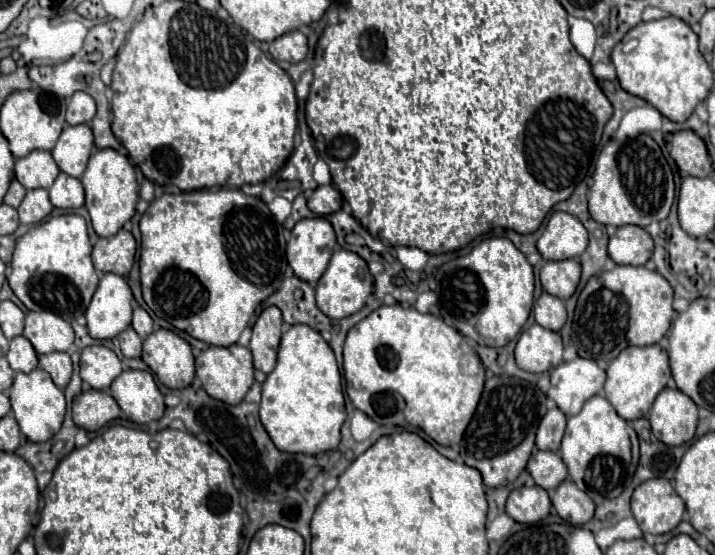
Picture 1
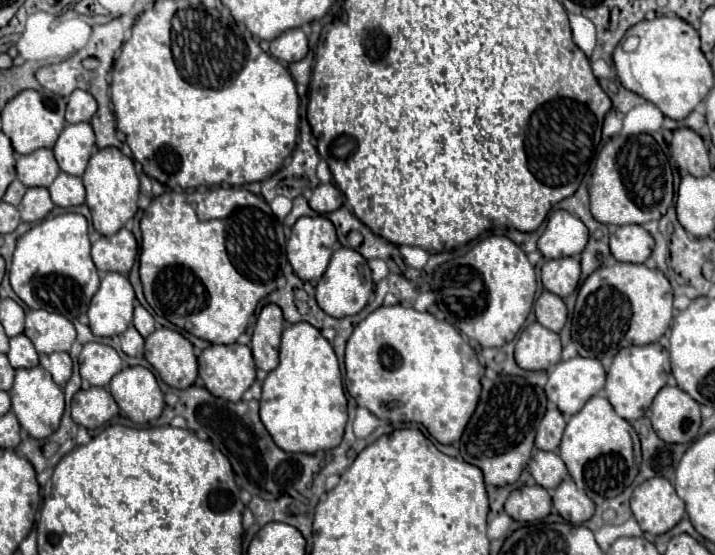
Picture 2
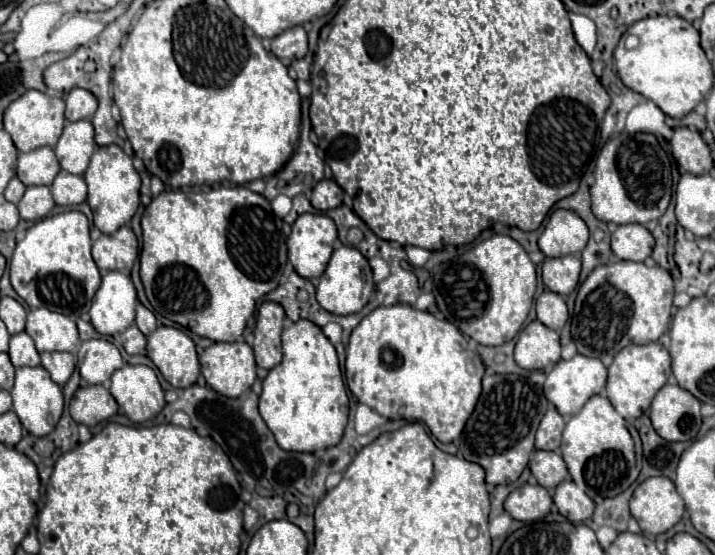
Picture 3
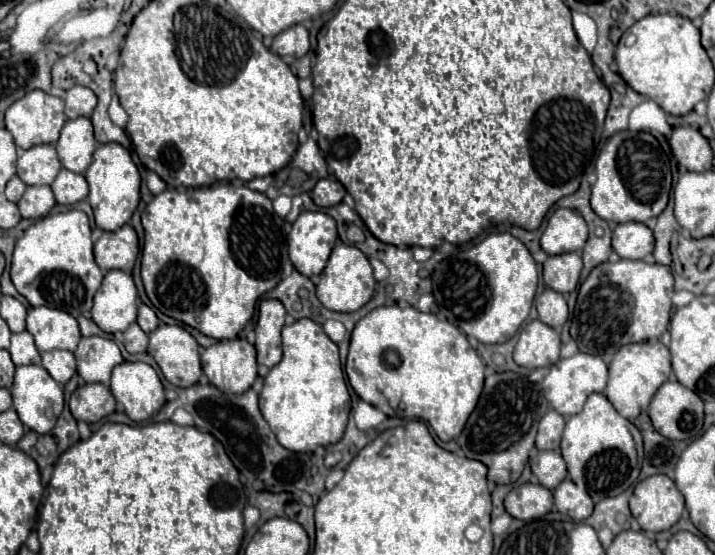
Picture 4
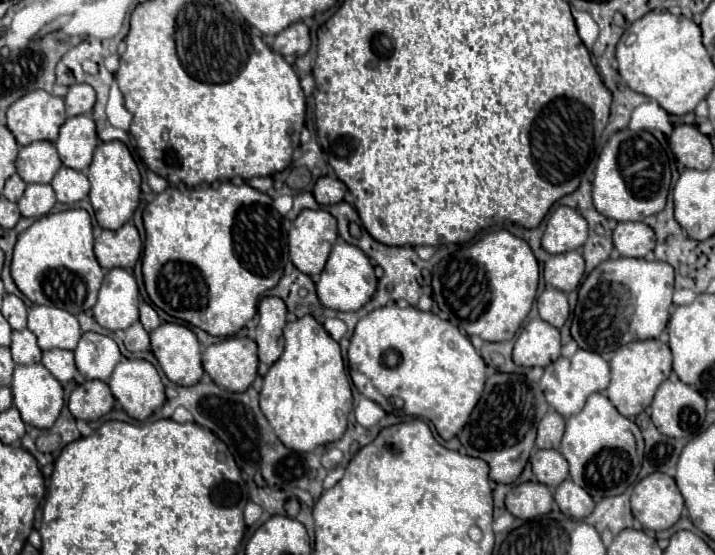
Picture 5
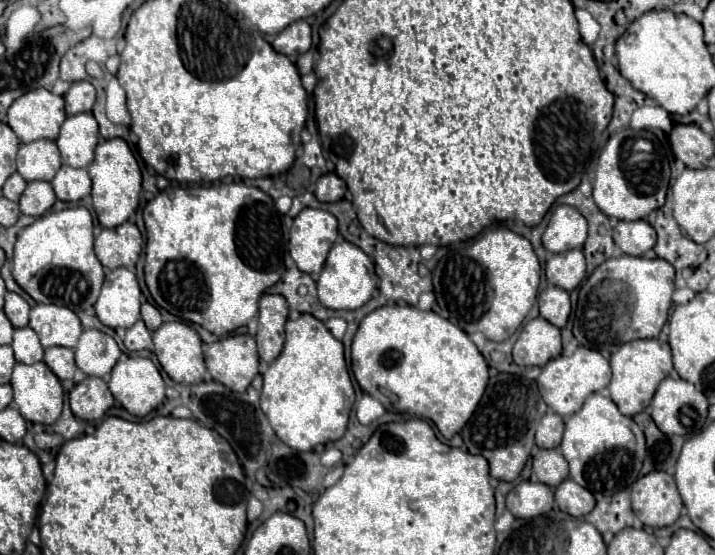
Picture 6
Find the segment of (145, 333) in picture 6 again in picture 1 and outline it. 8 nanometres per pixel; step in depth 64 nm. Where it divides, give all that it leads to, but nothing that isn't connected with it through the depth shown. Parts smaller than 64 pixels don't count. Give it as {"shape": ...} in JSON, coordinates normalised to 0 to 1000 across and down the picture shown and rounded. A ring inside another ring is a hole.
{"shape":[[[187,591],[173,595],[168,605],[168,631],[176,645],[193,645],[199,638],[199,609],[187,598]]]}

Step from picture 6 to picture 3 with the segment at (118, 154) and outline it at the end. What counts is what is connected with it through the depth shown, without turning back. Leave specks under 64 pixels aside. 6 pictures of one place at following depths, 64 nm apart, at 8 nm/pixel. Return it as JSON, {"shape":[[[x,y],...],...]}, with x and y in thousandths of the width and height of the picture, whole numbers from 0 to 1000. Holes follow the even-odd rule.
{"shape":[[[162,259],[140,263],[126,288],[126,299],[117,314],[123,332],[123,368],[131,386],[131,407],[145,422],[162,418],[168,407],[182,400],[196,368],[196,317],[185,299],[185,285]]]}

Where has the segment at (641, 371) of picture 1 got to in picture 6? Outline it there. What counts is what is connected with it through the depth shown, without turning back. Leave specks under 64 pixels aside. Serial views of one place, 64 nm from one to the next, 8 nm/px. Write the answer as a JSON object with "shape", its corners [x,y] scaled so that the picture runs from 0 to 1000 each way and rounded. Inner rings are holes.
{"shape":[[[884,613],[870,620],[856,638],[853,659],[856,659],[856,685],[850,692],[853,717],[873,750],[887,750],[909,728],[920,692],[940,670],[937,623],[934,616],[923,613]]]}

